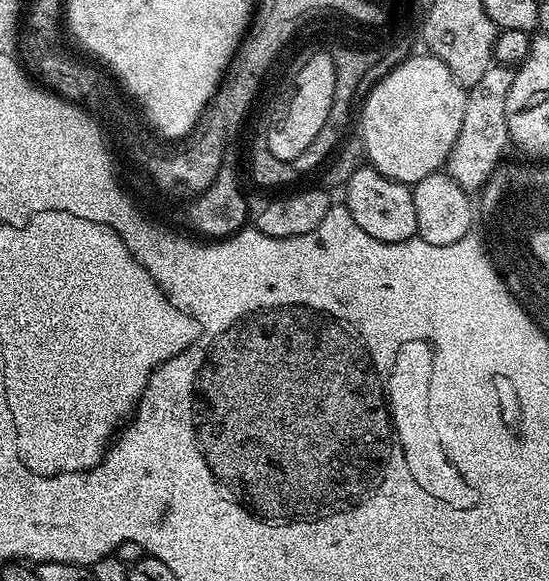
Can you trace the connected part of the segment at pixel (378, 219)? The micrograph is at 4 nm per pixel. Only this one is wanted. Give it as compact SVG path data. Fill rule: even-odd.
M361 167L354 172L343 190L343 204L348 206L354 223L382 243L402 243L416 237L418 218L414 211L414 195L411 188L400 181L390 179L371 167Z

